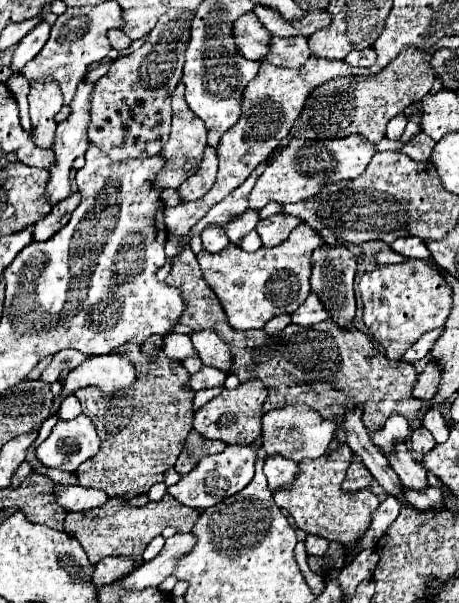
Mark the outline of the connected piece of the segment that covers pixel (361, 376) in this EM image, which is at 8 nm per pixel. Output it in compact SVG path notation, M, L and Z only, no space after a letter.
M184 247L172 259L172 269L166 277L166 283L182 289L188 311L180 323L192 327L194 331L214 329L230 345L232 373L238 375L240 383L260 379L268 387L264 413L276 407L304 403L342 427L344 411L358 407L364 413L364 425L370 433L380 429L384 421L394 413L404 415L410 423L418 421L420 401L412 397L412 390L408 390L408 397L407 390L403 390L412 389L416 383L414 365L406 361L388 361L384 353L374 349L366 333L338 327L332 319L310 327L292 323L292 343L284 343L284 329L274 337L266 335L264 329L236 331L228 323L216 293L204 281L202 269L190 247Z

